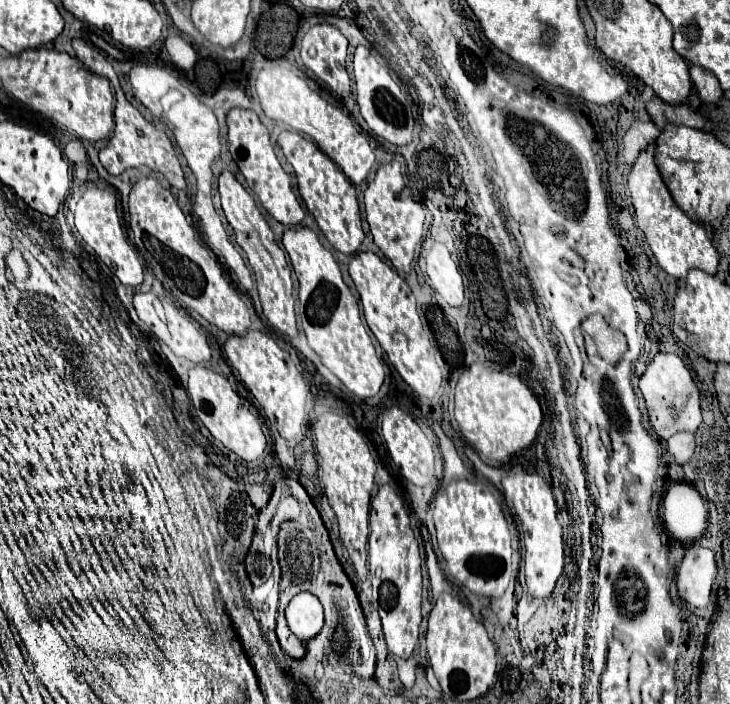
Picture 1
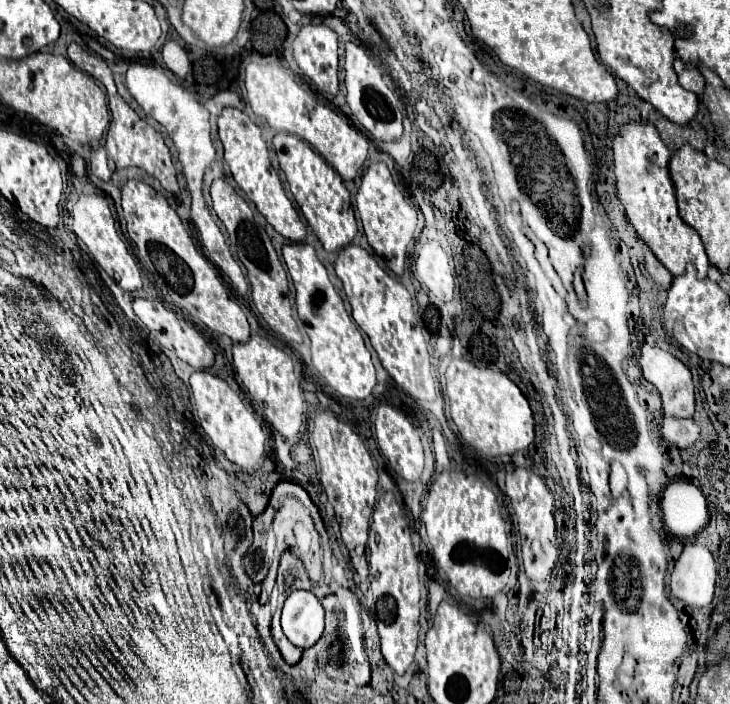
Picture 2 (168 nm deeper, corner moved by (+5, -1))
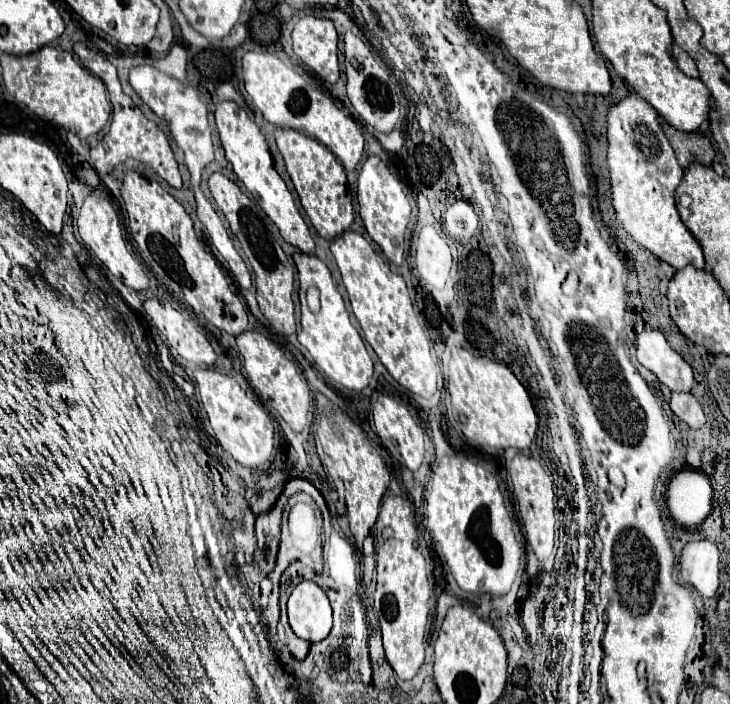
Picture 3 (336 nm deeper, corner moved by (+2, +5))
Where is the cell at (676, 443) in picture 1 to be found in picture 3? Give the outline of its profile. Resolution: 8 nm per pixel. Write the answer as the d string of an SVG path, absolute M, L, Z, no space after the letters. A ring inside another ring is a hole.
M674 392L674 394L672 394L672 400L670 400L670 408L672 408L672 412L674 412L684 424L688 424L688 428L700 430L700 428L706 426L704 410L702 410L700 402L698 402L692 394Z

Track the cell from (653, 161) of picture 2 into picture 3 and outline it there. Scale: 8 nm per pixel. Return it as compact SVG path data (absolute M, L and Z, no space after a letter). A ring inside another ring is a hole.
M630 94L620 100L608 112L608 168L610 168L610 184L612 184L612 206L616 210L618 220L624 230L644 248L648 248L656 258L668 262L676 270L682 270L688 264L696 268L704 268L704 252L700 242L688 232L674 204L674 190L678 188L684 168L680 168L676 154L664 136L658 120L658 112L640 96Z

